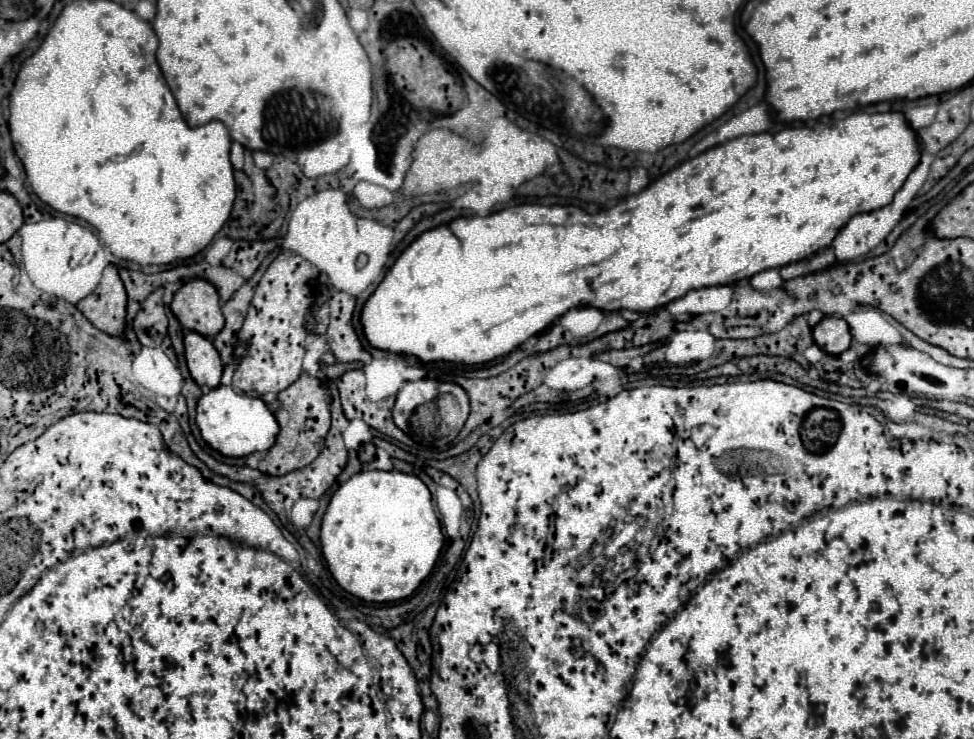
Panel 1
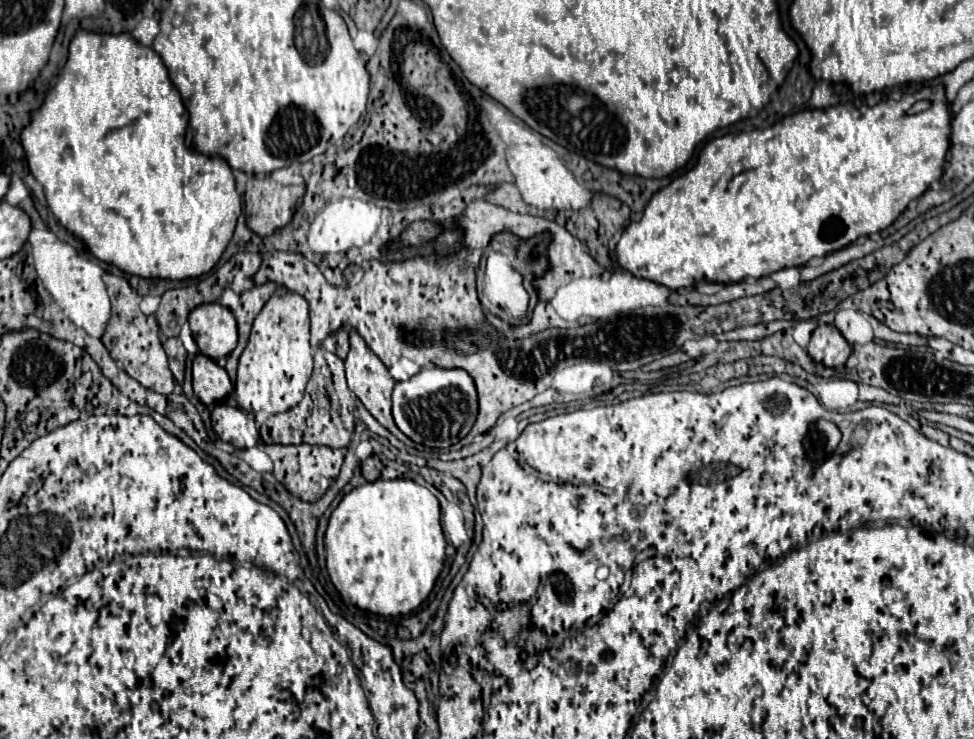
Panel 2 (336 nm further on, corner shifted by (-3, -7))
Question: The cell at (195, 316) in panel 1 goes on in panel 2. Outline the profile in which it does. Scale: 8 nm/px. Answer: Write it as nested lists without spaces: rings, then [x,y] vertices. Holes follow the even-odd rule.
[[[216,302],[196,306],[190,316],[188,324],[192,328],[192,336],[198,344],[198,350],[208,358],[228,356],[238,340],[236,320],[226,306]]]

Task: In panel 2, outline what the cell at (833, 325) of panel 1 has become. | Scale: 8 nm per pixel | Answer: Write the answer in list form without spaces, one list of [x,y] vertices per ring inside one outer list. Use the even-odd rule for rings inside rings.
[[[822,324],[812,332],[812,340],[806,350],[814,362],[828,368],[842,368],[852,354],[852,346],[844,340],[840,330],[828,324]]]

